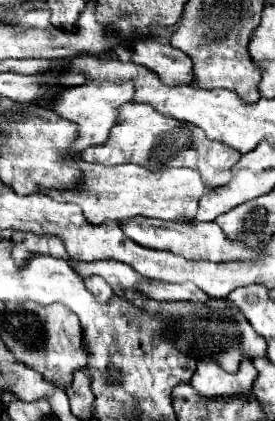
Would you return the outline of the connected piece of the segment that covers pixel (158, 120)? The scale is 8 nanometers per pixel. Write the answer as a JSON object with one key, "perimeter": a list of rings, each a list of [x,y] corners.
{"perimeter":[[[128,102],[120,106],[118,126],[112,128],[112,134],[104,144],[82,150],[82,160],[110,164],[110,166],[132,162],[132,164],[146,166],[150,170],[154,170],[156,166],[194,168],[202,174],[204,182],[210,182],[210,186],[226,184],[232,178],[232,168],[240,158],[242,154],[238,150],[220,142],[212,142],[210,138],[206,138],[206,134],[200,128],[188,122],[172,120],[160,114],[156,108],[148,104],[136,104],[136,102]]]}

